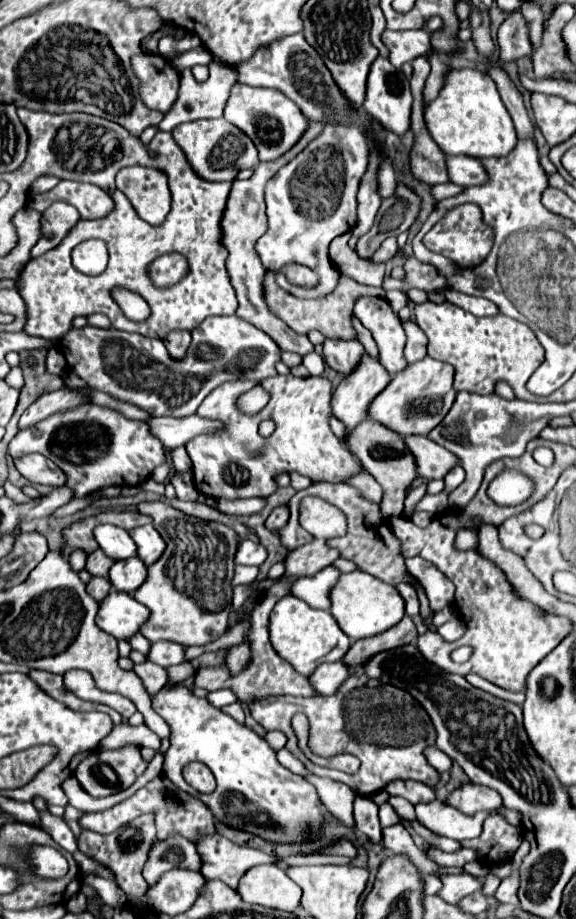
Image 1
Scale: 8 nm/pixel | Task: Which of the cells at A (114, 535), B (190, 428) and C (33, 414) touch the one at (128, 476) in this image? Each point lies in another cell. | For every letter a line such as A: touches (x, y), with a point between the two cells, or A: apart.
A: apart
B: touches (154, 435)
C: touches (53, 414)

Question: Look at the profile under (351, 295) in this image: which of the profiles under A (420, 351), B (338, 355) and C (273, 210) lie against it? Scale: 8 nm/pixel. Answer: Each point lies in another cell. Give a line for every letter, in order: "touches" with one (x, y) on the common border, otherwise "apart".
A: apart
B: touches (342, 338)
C: touches (297, 295)

